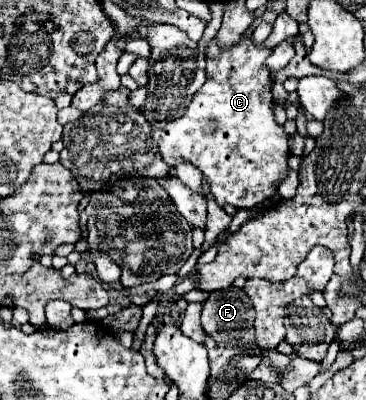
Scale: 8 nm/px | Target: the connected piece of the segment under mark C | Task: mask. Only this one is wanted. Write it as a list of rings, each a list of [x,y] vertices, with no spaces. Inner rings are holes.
[[[243,35],[229,49],[219,47],[217,39],[207,43],[207,81],[193,95],[183,117],[171,121],[167,127],[153,131],[151,137],[159,145],[163,161],[175,169],[181,161],[189,161],[197,167],[211,185],[211,195],[217,205],[233,205],[237,209],[251,209],[257,203],[275,195],[275,187],[287,177],[287,157],[289,157],[289,137],[273,119],[273,97],[271,97],[271,73],[265,59],[273,49],[265,43],[253,43],[251,35]]]

